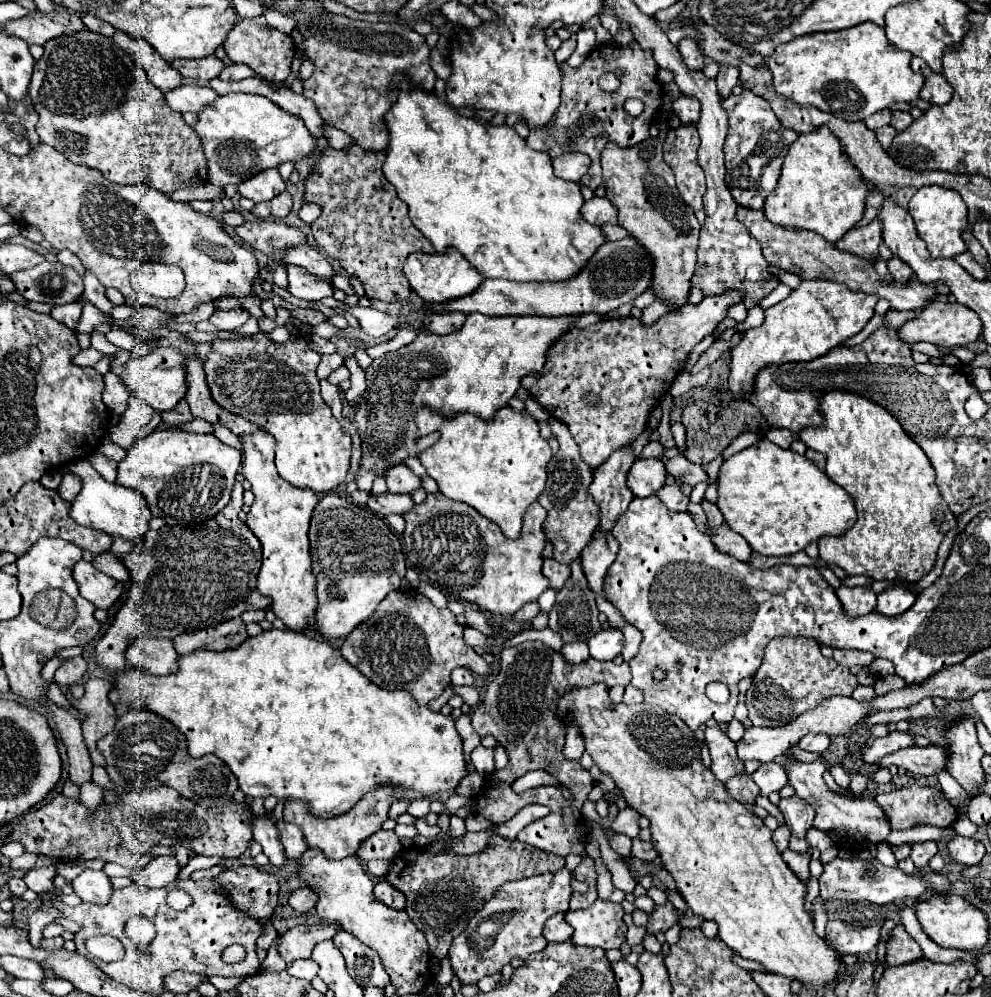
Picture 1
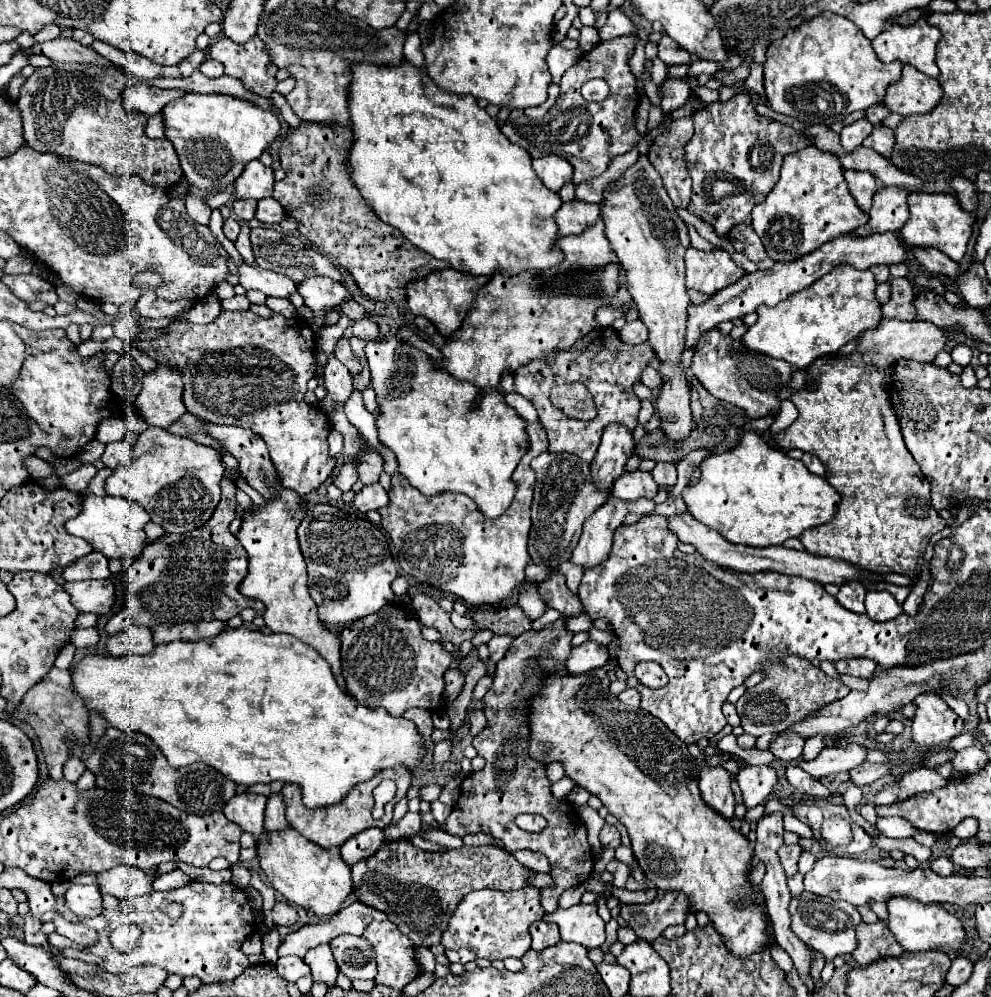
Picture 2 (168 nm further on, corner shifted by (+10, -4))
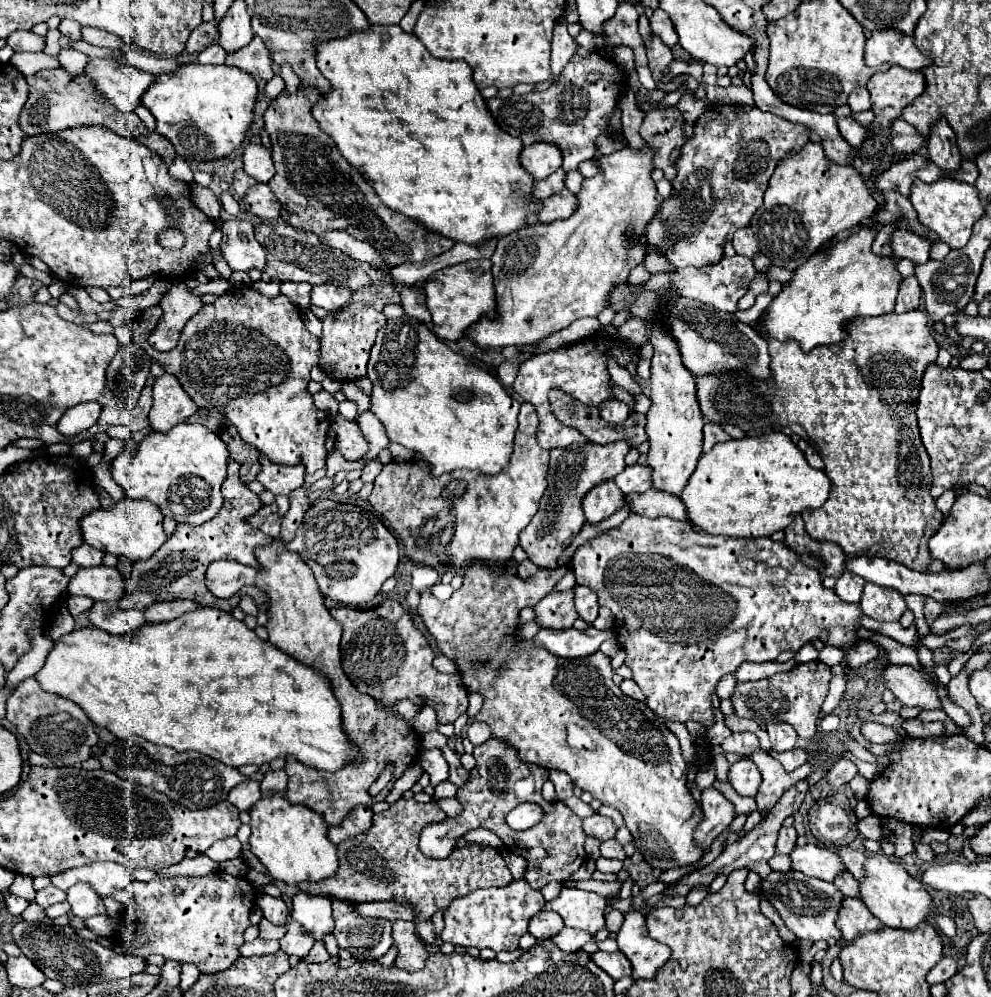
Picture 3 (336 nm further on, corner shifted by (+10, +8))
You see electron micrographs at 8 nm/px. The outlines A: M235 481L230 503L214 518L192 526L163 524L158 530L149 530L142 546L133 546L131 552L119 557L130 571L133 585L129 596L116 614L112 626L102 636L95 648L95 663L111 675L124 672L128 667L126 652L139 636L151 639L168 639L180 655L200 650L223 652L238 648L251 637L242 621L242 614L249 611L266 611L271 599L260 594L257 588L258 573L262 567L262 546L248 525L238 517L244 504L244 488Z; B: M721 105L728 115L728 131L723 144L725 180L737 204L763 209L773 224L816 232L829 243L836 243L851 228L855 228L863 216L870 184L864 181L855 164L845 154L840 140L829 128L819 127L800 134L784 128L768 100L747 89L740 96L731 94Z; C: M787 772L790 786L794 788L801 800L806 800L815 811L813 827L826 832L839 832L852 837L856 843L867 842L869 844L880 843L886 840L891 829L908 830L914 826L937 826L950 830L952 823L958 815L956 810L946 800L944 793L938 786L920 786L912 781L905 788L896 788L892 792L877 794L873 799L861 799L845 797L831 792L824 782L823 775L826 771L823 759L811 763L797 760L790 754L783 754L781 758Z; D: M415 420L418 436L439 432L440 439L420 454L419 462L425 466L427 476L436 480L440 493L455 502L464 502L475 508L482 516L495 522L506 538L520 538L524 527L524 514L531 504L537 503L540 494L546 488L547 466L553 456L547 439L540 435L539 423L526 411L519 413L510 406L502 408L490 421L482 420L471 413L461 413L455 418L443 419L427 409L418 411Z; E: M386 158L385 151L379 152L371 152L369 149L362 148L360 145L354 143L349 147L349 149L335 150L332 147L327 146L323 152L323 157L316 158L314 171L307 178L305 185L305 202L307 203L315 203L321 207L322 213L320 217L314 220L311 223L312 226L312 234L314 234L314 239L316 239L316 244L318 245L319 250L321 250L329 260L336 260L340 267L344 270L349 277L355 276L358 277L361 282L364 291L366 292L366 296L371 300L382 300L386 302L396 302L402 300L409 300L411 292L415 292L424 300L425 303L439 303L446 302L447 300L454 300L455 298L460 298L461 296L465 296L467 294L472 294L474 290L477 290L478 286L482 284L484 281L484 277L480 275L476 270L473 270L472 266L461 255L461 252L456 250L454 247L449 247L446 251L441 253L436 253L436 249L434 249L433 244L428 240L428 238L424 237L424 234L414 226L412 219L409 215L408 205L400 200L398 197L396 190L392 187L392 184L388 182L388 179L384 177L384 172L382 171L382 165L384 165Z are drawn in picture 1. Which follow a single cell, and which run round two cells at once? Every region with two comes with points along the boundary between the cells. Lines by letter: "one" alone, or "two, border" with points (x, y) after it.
A: two, border (240, 617), (236, 616), (225, 619), (215, 626), (177, 634), (173, 640)
B: two, border (799, 134), (787, 148), (782, 160), (779, 176), (771, 191), (764, 198), (763, 208)
C: two, border (873, 798), (883, 813), (891, 828)
D: one
E: two, border (435, 253), (413, 251), (404, 260), (402, 271), (413, 290)

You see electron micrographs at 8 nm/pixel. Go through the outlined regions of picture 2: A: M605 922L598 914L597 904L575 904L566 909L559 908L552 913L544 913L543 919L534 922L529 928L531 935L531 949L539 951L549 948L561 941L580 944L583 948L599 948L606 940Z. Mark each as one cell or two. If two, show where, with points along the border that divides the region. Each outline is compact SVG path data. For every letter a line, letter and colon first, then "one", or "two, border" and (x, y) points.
A: two, border (543, 919), (554, 923), (558, 927), (561, 940)

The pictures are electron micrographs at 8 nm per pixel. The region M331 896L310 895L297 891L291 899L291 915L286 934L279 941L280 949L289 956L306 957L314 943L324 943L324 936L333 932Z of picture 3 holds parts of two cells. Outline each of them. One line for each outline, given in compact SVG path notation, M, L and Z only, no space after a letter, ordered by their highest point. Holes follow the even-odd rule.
M299 890L291 899L290 919L296 921L304 933L313 936L315 943L324 943L324 936L333 932L332 899L331 896L310 895Z
M288 919L286 925L286 934L279 941L280 949L289 956L297 956L300 959L306 957L315 940L309 933L304 933L303 928L296 921Z

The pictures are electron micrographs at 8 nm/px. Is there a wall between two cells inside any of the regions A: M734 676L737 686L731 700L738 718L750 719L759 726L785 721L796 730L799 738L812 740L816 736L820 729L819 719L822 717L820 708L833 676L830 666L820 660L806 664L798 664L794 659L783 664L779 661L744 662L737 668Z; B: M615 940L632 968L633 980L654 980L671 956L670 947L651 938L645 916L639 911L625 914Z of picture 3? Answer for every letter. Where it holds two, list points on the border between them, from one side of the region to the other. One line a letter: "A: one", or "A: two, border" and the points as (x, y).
A: two, border (797, 663), (784, 671), (777, 671), (769, 676), (737, 683)
B: one

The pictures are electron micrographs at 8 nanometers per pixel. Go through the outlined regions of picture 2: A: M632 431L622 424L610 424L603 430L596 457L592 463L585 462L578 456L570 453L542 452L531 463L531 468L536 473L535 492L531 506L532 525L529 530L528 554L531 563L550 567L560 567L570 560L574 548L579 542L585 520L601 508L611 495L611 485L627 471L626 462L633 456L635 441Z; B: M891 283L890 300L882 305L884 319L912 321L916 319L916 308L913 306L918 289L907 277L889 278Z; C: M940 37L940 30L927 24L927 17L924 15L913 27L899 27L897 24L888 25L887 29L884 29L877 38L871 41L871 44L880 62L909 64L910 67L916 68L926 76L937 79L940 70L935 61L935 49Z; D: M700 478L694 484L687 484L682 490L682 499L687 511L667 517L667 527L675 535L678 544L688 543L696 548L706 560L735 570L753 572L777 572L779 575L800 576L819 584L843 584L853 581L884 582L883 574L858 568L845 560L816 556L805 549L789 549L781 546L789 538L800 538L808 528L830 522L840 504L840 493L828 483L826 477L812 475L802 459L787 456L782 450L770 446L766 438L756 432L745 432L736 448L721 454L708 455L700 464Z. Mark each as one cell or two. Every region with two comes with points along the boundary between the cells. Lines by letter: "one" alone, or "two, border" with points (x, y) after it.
A: two, border (591, 463), (590, 474), (592, 482), (599, 487), (610, 489)
B: one
C: one
D: two, border (686, 511), (695, 519), (712, 527), (732, 543), (753, 546), (780, 545)

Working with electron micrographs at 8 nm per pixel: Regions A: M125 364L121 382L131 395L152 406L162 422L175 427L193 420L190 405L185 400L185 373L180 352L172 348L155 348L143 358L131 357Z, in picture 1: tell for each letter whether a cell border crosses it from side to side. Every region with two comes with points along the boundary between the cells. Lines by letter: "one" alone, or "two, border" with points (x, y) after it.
A: two, border (184, 398), (182, 397), (170, 409), (162, 410), (159, 413)

